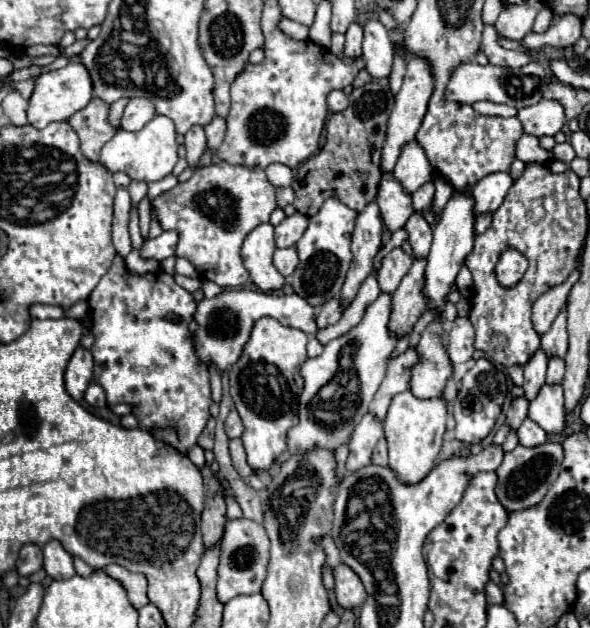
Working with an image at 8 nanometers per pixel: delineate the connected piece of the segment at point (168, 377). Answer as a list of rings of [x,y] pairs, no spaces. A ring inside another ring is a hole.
[[[120,256],[114,258],[110,270],[102,276],[98,286],[88,298],[90,304],[90,320],[94,312],[94,346],[90,348],[94,356],[94,382],[98,382],[110,406],[120,402],[136,406],[134,416],[140,422],[142,430],[148,430],[154,438],[164,440],[180,452],[186,452],[196,444],[198,434],[206,426],[210,416],[210,378],[204,364],[196,360],[194,338],[188,330],[192,316],[196,312],[196,302],[190,292],[180,288],[174,278],[166,272],[154,272],[144,276],[134,276],[126,270],[124,260]]]

